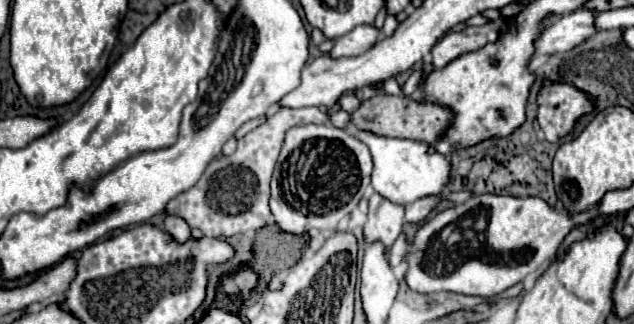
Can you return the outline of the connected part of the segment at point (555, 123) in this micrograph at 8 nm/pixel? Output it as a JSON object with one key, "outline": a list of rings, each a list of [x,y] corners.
{"outline":[[[544,79],[542,83],[542,89],[538,93],[538,123],[546,135],[546,141],[550,143],[558,143],[560,139],[564,139],[568,133],[574,133],[576,129],[576,123],[592,113],[596,109],[596,99],[578,89],[576,85],[572,83],[560,83],[560,81],[550,81],[550,79]]]}

